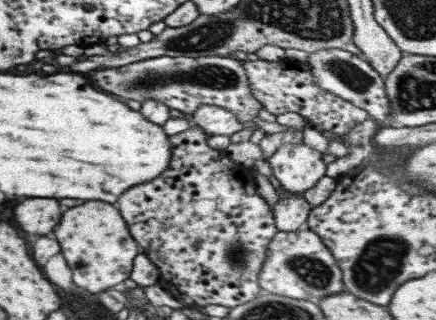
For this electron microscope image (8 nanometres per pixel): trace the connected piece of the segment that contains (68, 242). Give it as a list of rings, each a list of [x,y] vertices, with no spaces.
[[[86,201],[62,213],[54,231],[62,255],[72,269],[72,281],[78,288],[92,295],[105,289],[121,286],[128,279],[134,256],[140,252],[136,241],[129,234],[127,225],[112,205],[102,201]]]

